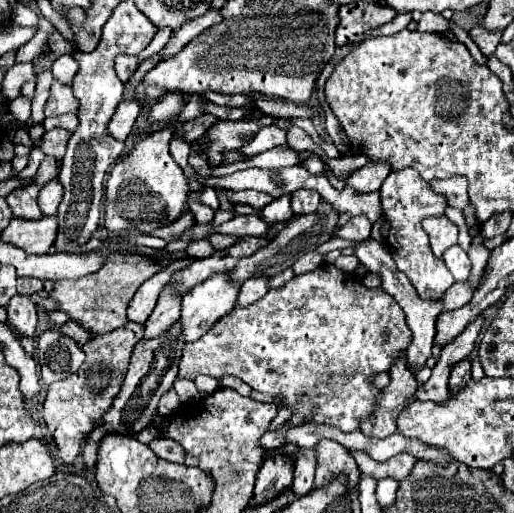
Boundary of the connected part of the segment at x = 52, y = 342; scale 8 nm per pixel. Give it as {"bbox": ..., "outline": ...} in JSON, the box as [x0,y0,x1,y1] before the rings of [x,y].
{"bbox":[38,329,84,385],"outline":[[[56,329],[46,331],[38,339],[38,363],[40,375],[46,385],[64,379],[78,371],[84,361],[84,353],[76,341],[60,335]]]}

